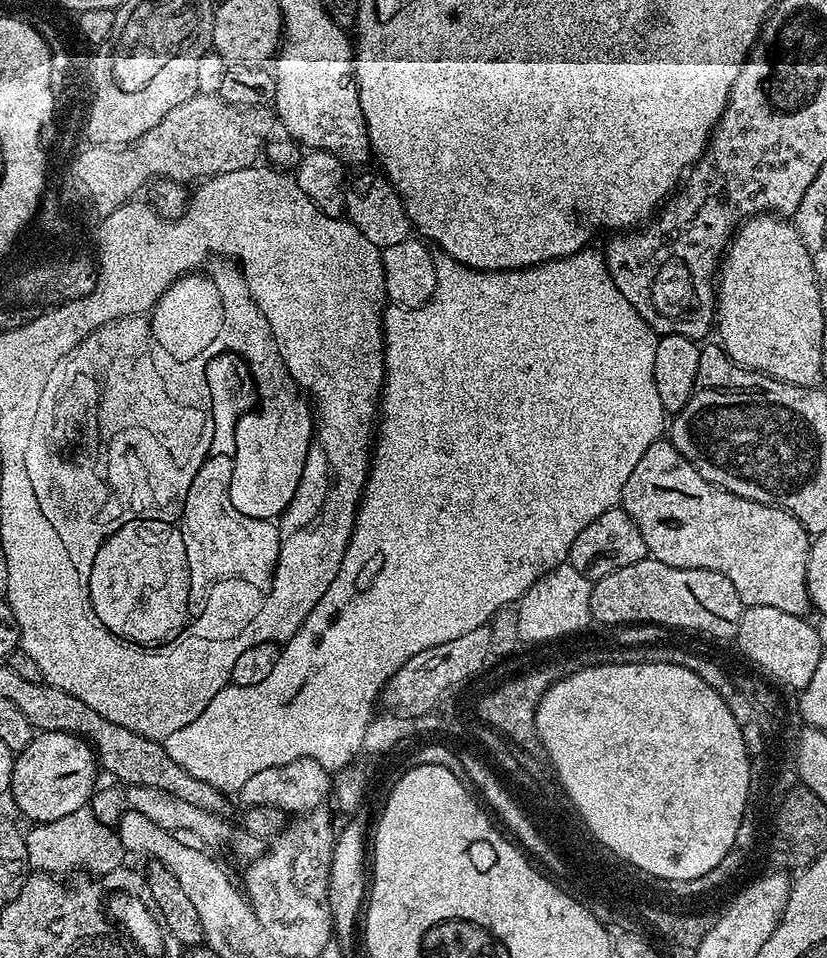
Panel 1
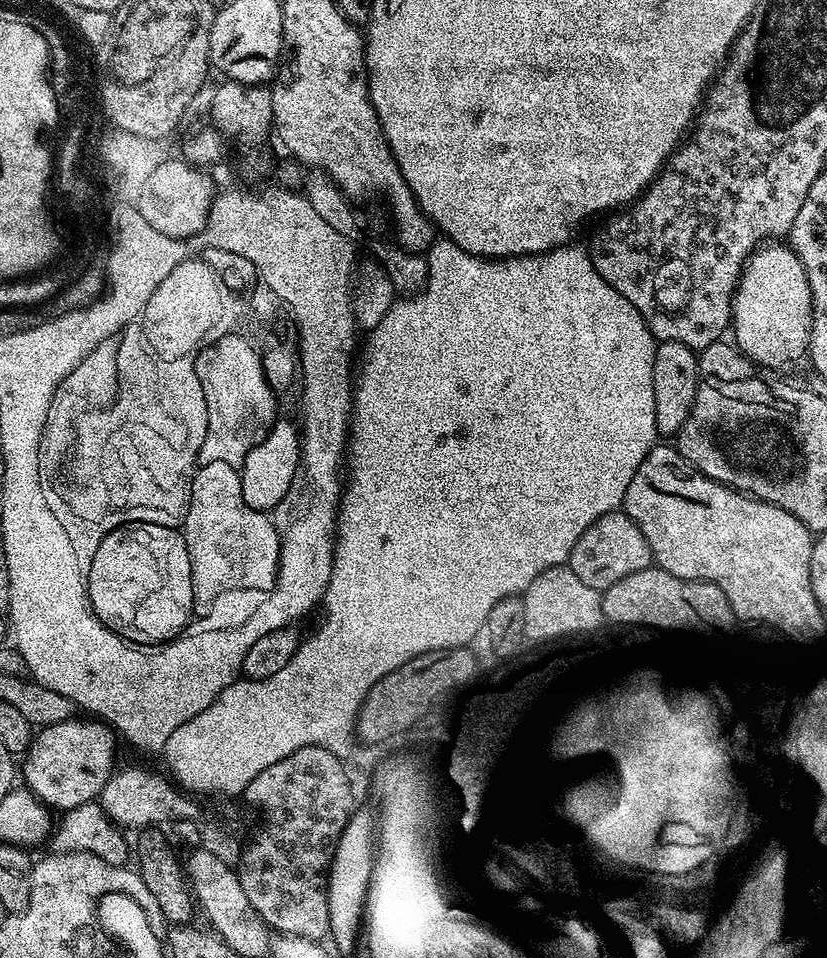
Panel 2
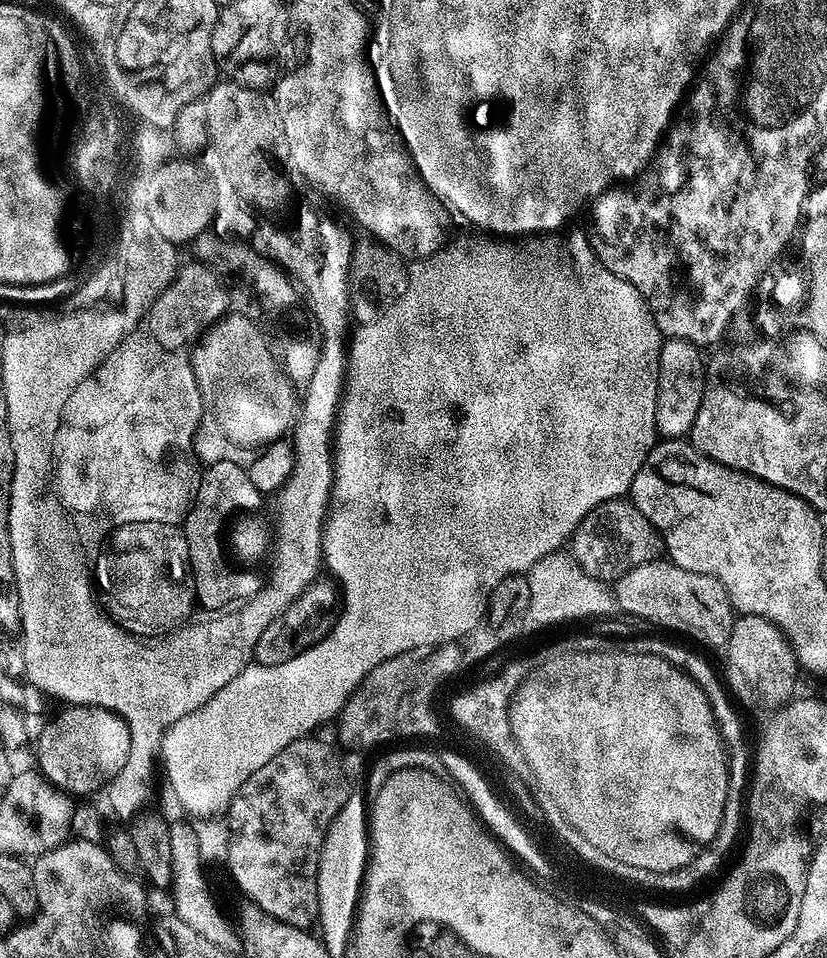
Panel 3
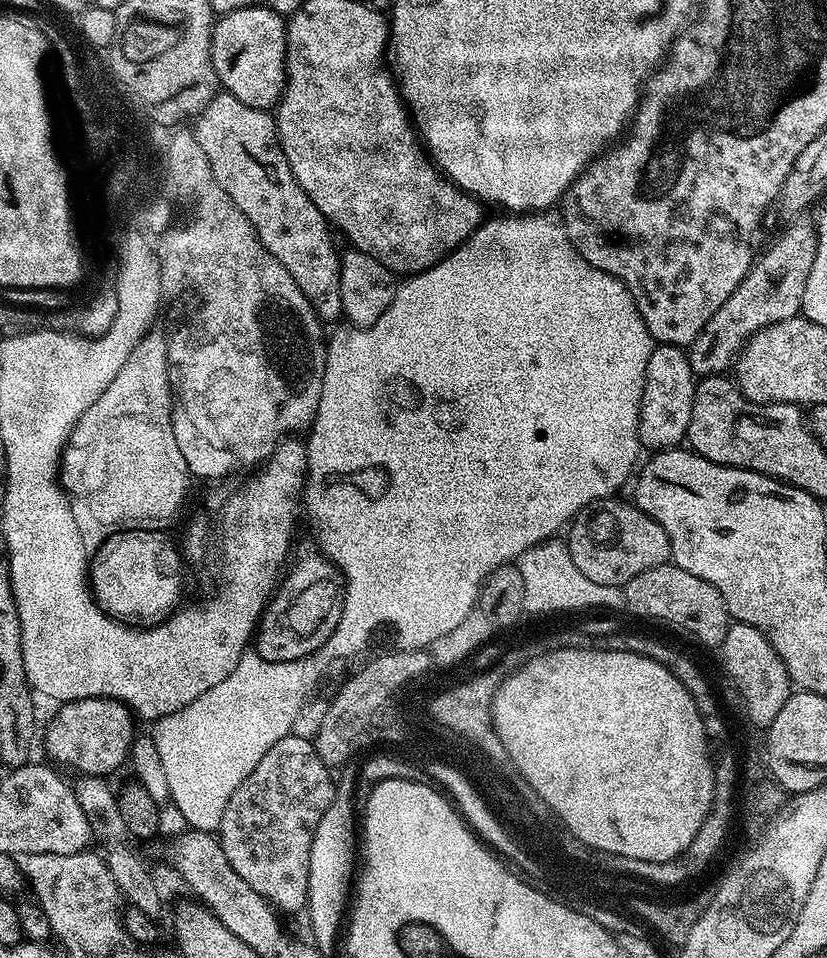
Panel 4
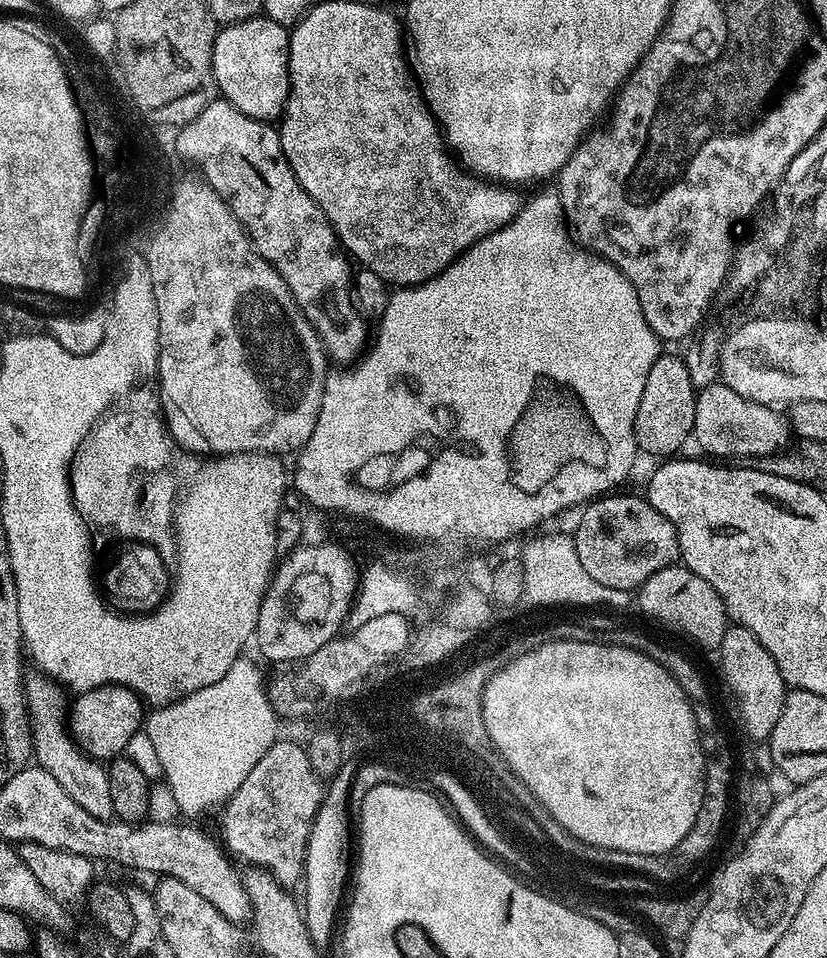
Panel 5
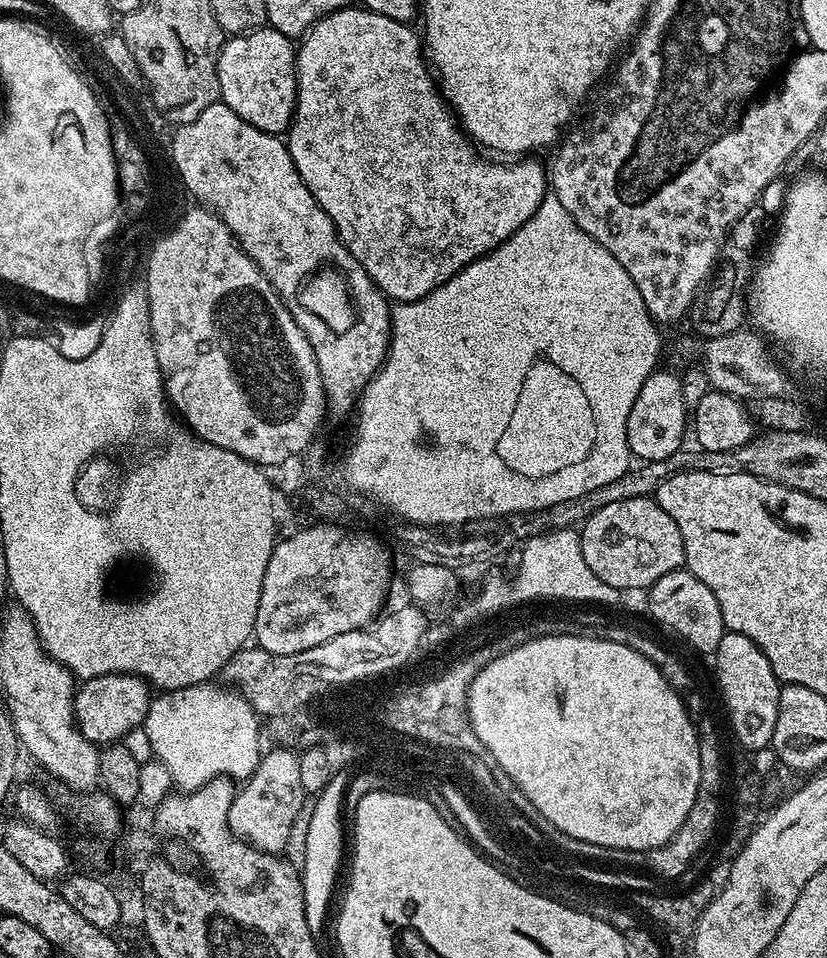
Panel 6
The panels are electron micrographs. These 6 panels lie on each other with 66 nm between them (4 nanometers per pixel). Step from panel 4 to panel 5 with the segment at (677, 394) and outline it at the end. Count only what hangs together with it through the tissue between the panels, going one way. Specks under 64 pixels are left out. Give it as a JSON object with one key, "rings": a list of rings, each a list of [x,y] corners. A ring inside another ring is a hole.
{"rings":[[[661,354],[654,366],[650,366],[646,387],[642,389],[642,402],[638,402],[638,414],[634,414],[634,438],[643,455],[645,452],[648,456],[660,456],[656,458],[672,458],[679,453],[676,451],[694,432],[697,391],[679,355]]]}

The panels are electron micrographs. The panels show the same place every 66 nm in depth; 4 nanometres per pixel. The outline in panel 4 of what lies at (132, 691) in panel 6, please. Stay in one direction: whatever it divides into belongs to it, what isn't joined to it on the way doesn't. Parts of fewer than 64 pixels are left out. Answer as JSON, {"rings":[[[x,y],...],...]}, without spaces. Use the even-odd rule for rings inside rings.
{"rings":[[[105,696],[70,700],[61,703],[57,708],[60,709],[53,714],[48,729],[45,727],[42,732],[42,748],[46,756],[49,756],[49,758],[47,757],[49,761],[57,760],[57,762],[52,762],[57,765],[65,764],[66,767],[73,768],[80,776],[102,776],[105,778],[111,777],[111,772],[118,771],[120,767],[125,767],[134,739],[134,731],[132,732],[134,713],[132,709],[127,708],[120,700],[111,700]]]}

